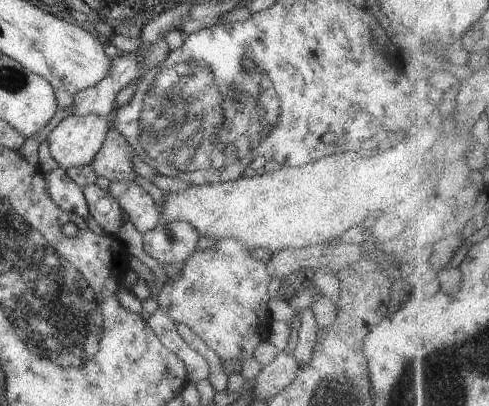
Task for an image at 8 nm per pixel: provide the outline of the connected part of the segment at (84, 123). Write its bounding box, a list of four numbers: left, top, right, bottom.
[47,115,109,169]

